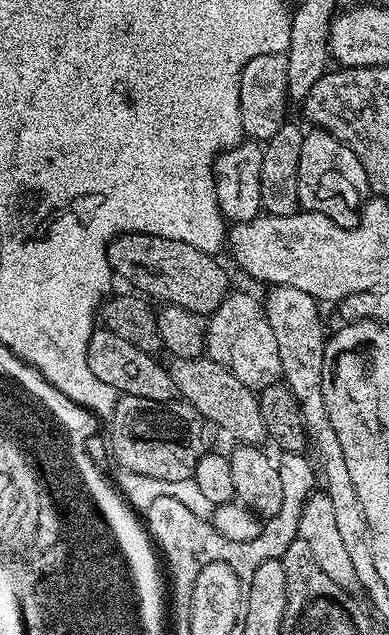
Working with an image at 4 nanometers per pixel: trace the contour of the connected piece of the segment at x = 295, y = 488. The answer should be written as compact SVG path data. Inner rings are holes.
M286 453L281 458L278 467L276 463L276 478L282 504L278 506L278 512L263 522L260 537L252 541L228 541L228 537L224 537L214 528L213 522L196 517L190 506L184 501L176 501L176 497L156 497L146 504L144 527L151 540L160 548L160 555L170 579L178 575L178 583L186 587L190 579L200 577L207 569L217 568L214 566L219 563L222 566L219 568L236 577L238 592L245 596L250 591L252 573L256 573L256 569L264 565L264 561L281 559L288 550L288 545L298 539L300 513L315 490L311 464L305 454Z

